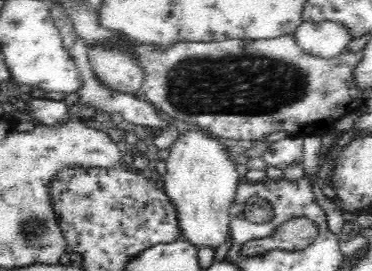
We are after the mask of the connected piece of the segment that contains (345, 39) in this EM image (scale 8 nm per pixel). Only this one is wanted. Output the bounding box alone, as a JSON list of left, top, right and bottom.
[294,22,352,58]

